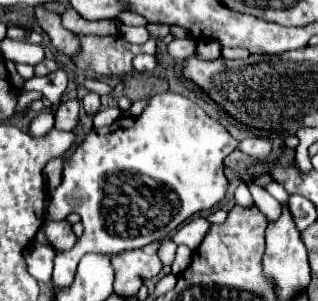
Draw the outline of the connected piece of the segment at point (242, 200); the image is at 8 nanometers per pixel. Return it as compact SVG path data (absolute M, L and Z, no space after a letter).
M241 182L241 184L237 186L237 190L235 190L235 202L241 204L241 206L251 206L251 204L253 204L253 198L251 198L249 188L247 188L245 182Z

